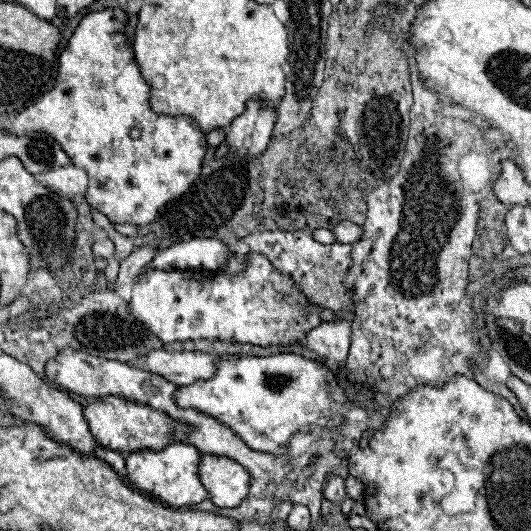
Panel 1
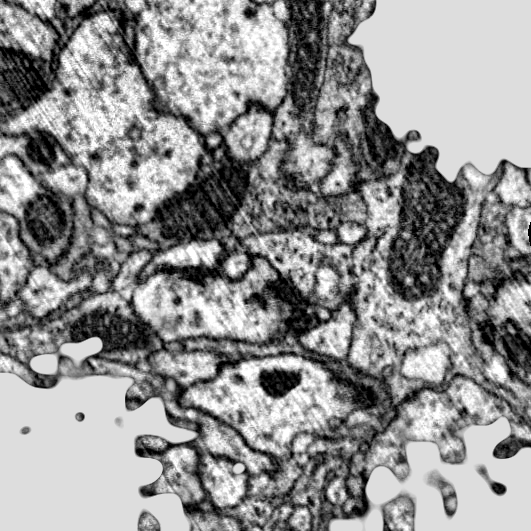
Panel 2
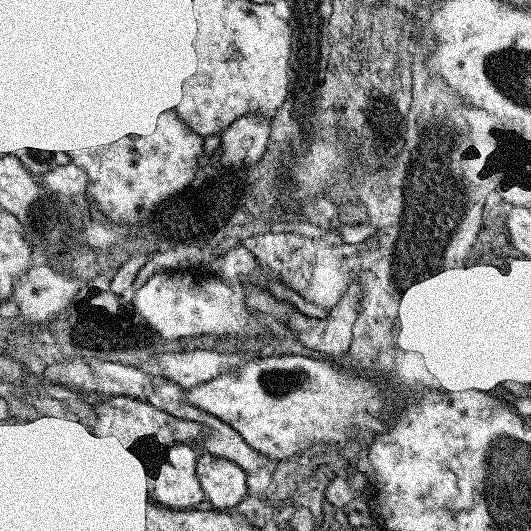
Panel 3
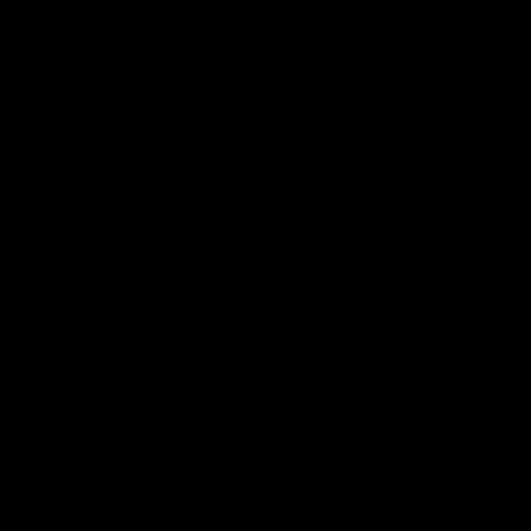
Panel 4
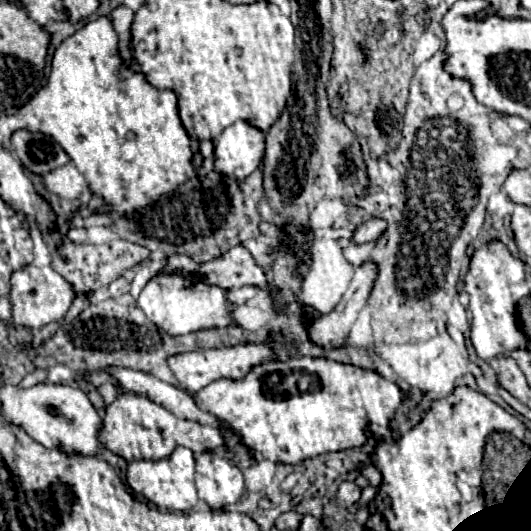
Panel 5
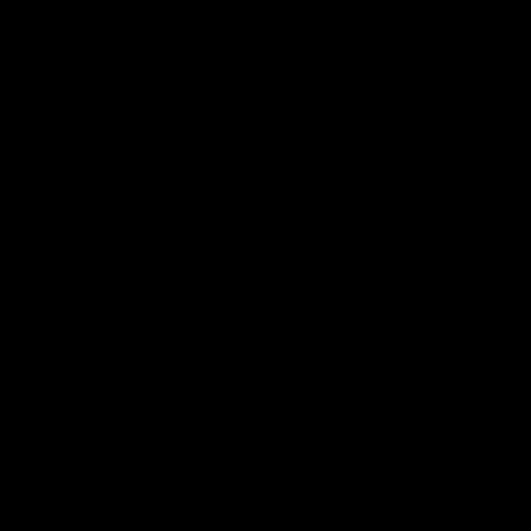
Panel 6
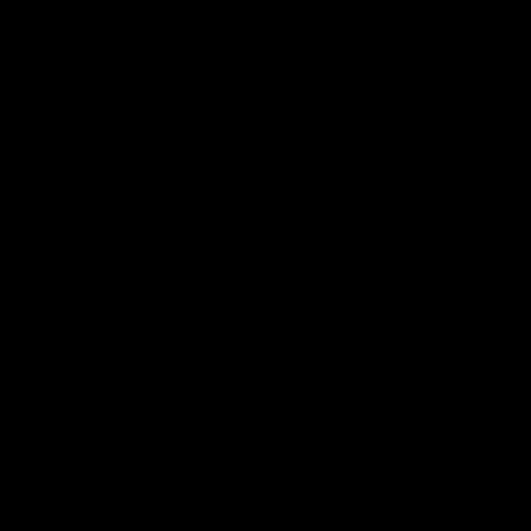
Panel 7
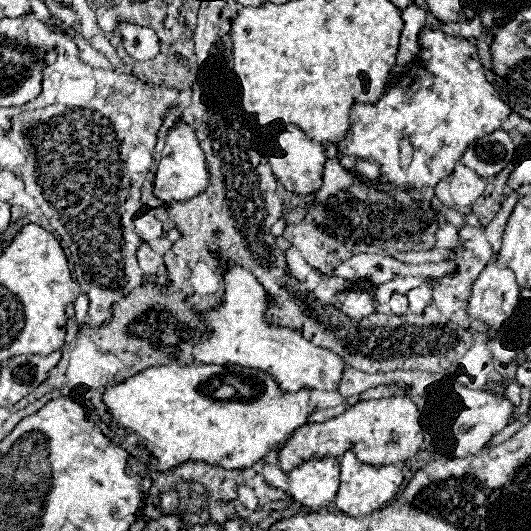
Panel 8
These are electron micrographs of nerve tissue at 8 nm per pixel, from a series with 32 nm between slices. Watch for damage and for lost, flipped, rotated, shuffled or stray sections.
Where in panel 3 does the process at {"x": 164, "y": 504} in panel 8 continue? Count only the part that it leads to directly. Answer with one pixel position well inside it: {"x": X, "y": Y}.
{"x": 341, "y": 493}

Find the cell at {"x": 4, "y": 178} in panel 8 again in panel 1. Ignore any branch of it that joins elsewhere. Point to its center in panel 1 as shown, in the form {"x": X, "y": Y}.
{"x": 510, "y": 189}

